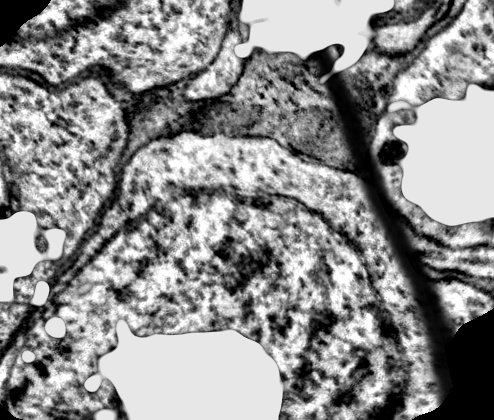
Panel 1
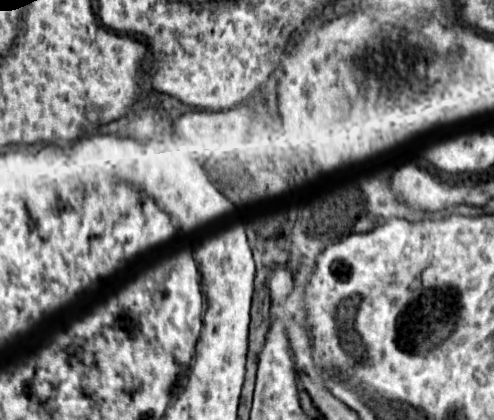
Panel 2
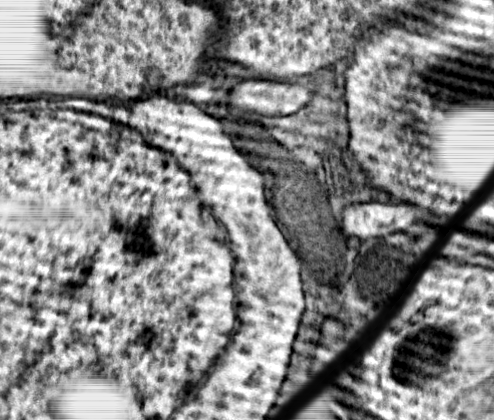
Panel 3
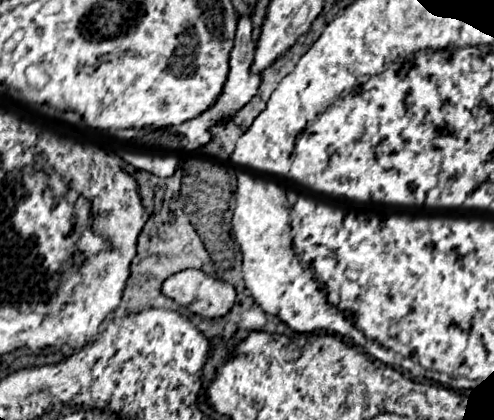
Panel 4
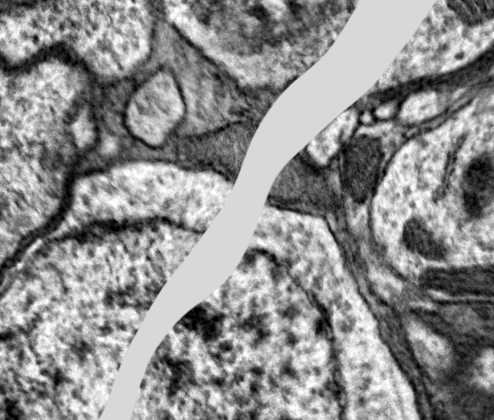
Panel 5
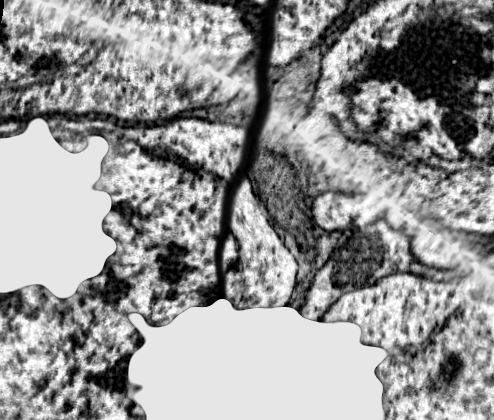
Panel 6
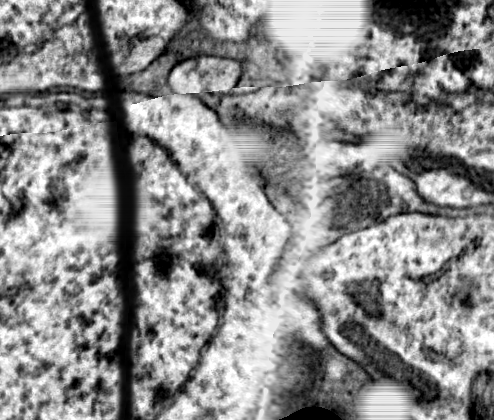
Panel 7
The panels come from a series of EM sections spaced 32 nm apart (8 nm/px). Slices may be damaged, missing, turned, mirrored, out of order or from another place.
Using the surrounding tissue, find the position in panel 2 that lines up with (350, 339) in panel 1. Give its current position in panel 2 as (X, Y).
(140, 366)

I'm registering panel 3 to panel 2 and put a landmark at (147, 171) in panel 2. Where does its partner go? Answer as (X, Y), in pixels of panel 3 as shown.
(177, 144)

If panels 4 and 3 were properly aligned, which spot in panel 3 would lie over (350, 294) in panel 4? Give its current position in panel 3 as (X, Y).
(124, 145)

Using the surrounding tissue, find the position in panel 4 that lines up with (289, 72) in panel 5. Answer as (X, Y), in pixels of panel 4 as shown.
(119, 174)

